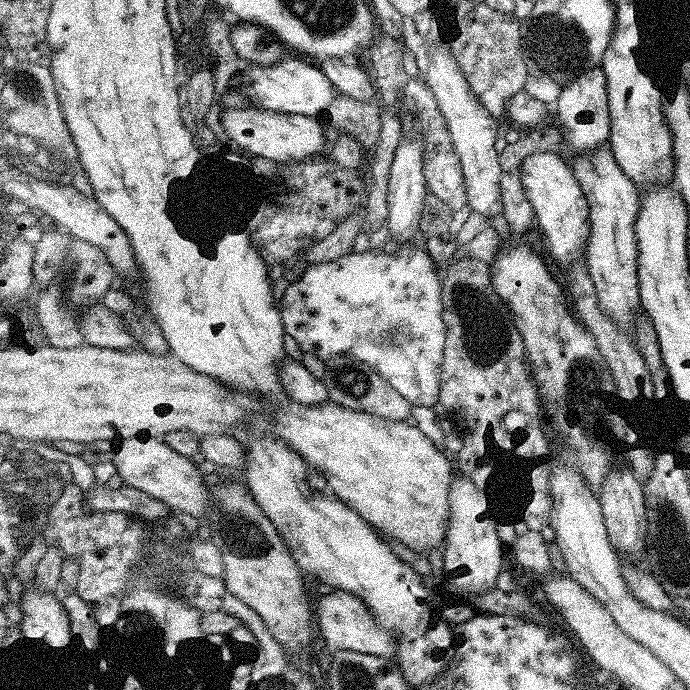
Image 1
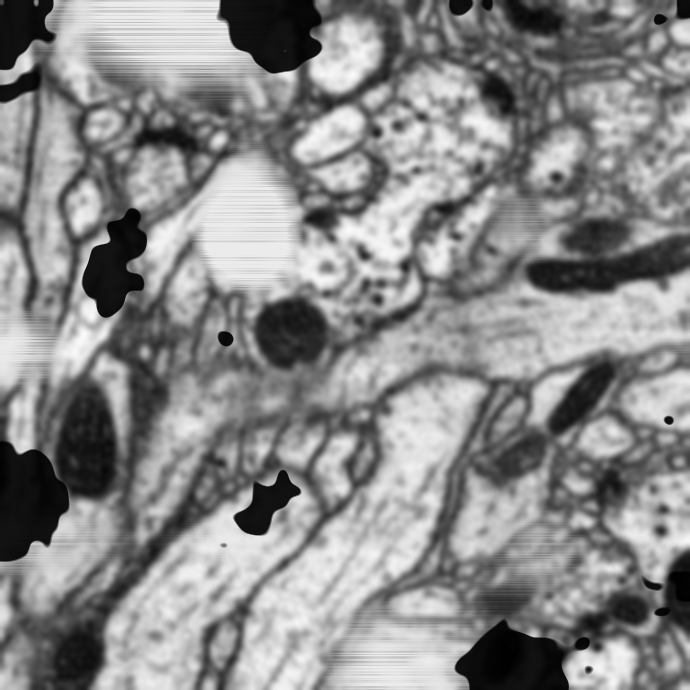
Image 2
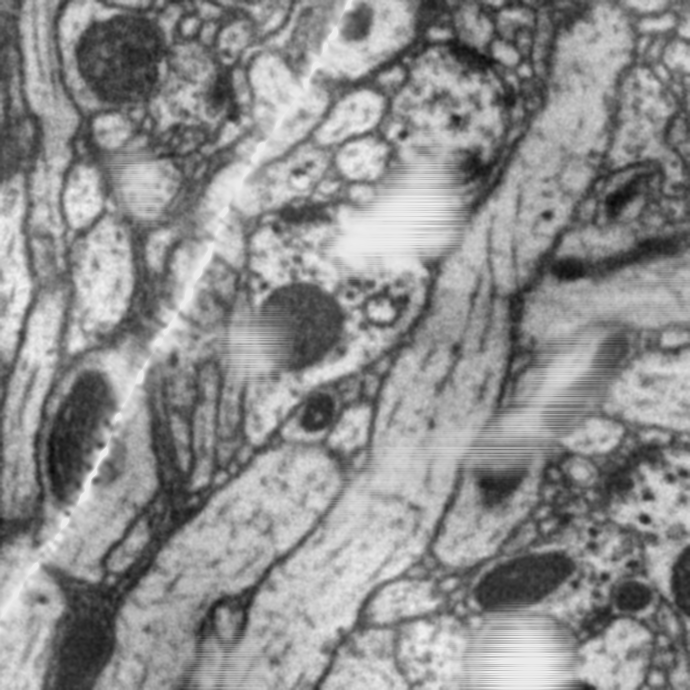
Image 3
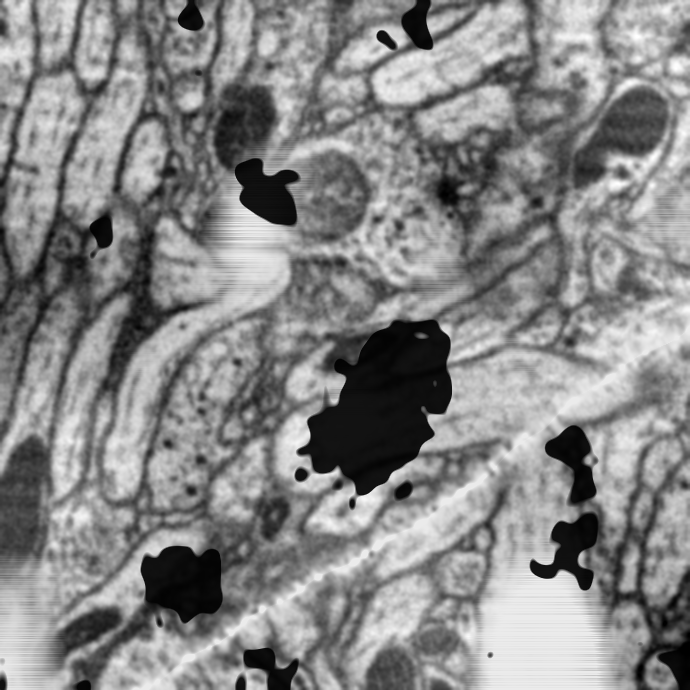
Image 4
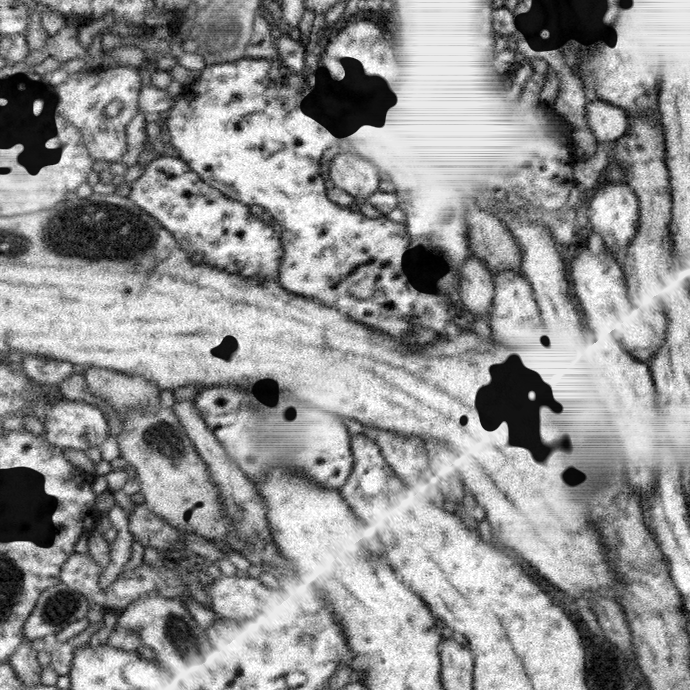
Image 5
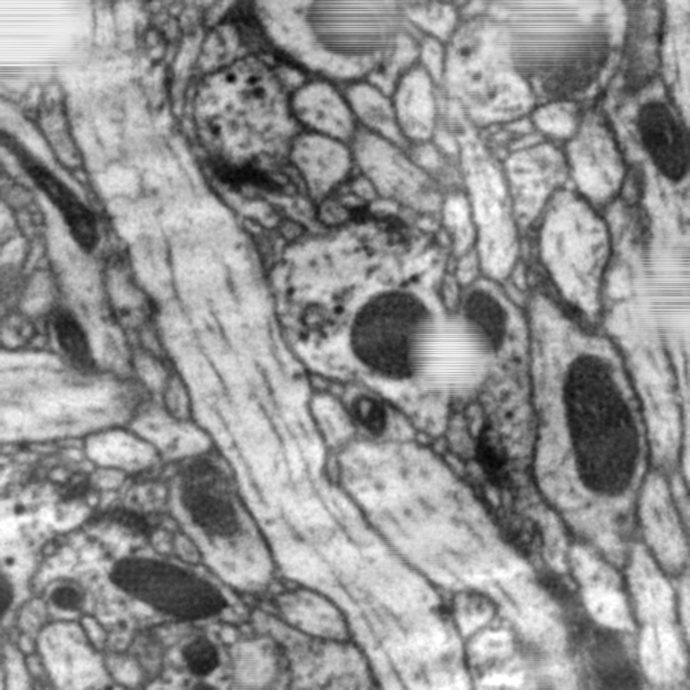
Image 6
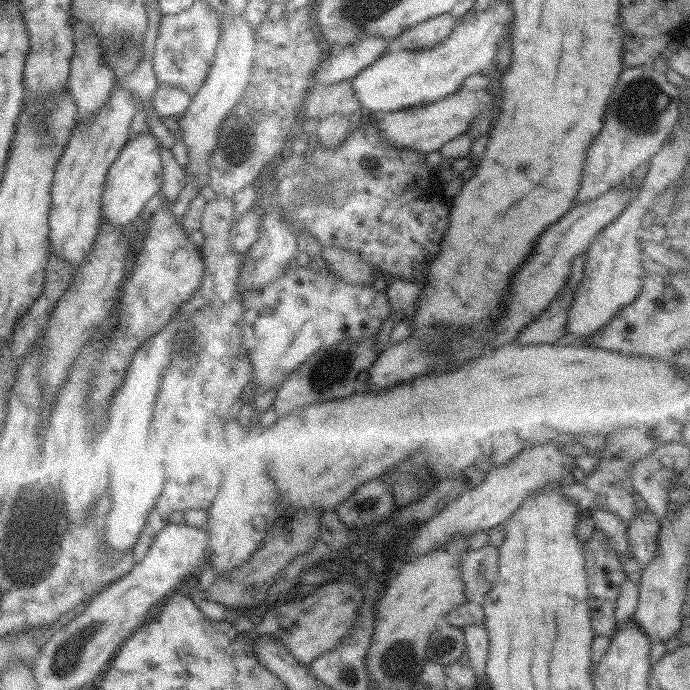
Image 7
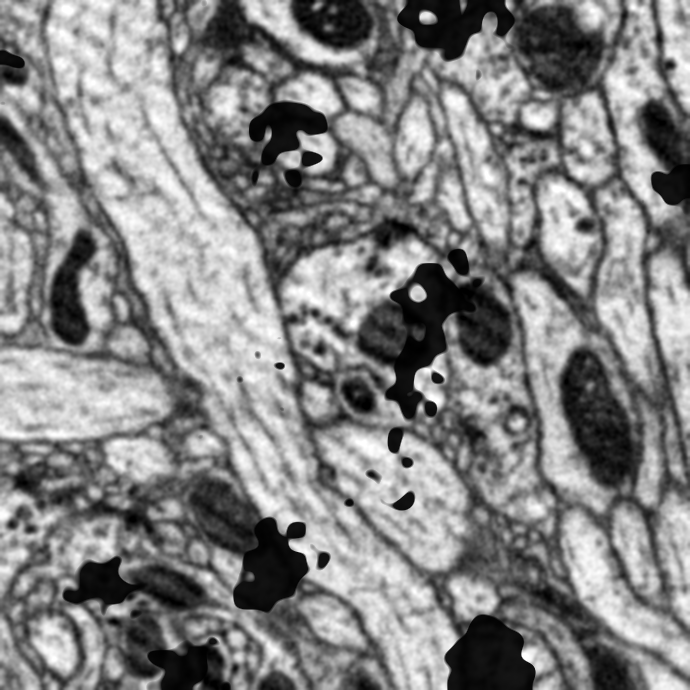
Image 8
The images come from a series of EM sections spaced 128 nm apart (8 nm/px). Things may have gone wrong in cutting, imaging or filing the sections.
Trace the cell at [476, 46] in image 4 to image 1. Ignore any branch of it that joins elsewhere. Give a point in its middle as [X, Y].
[294, 87]

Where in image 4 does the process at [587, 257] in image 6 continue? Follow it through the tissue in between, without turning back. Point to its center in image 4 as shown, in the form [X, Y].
[145, 167]

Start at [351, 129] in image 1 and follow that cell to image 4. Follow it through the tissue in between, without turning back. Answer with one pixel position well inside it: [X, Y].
[331, 91]

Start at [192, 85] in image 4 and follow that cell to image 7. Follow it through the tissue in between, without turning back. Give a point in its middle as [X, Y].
[167, 101]

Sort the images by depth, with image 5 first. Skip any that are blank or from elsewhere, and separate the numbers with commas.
5, 2, 3, 6, 8, 1, 7, 4

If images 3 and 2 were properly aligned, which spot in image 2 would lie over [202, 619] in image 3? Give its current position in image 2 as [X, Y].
[197, 628]

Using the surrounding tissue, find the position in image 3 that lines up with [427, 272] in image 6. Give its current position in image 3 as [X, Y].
[267, 263]

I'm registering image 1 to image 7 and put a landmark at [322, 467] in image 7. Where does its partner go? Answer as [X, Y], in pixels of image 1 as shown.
[378, 470]

